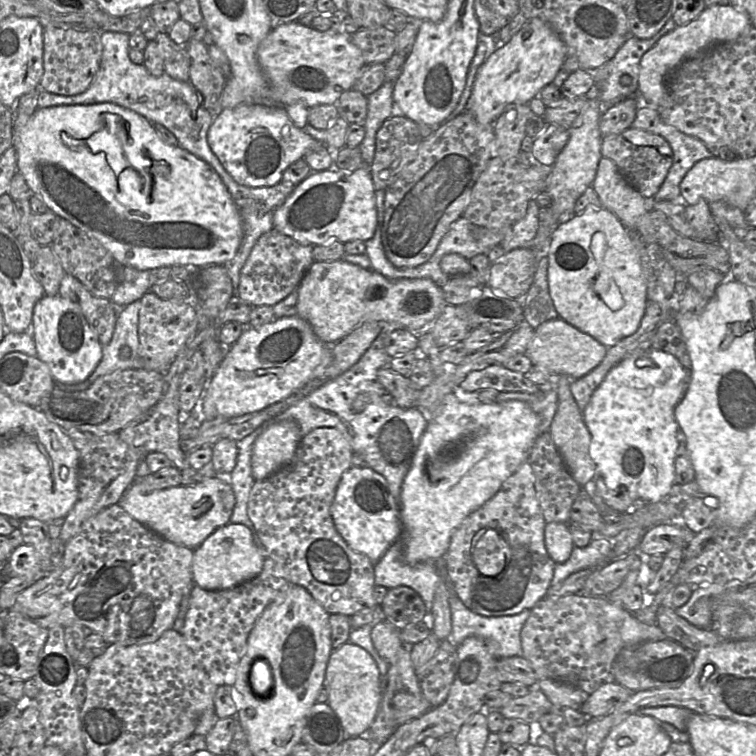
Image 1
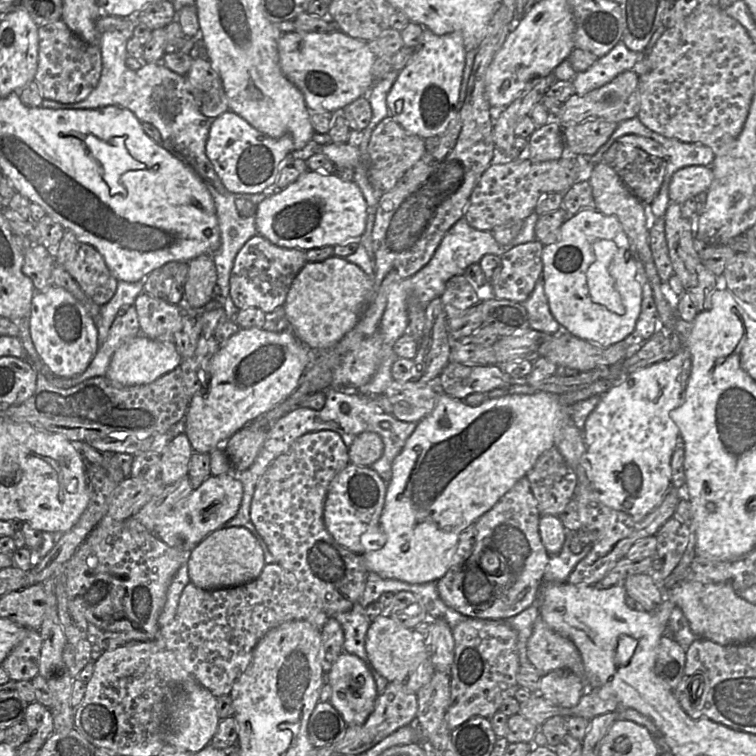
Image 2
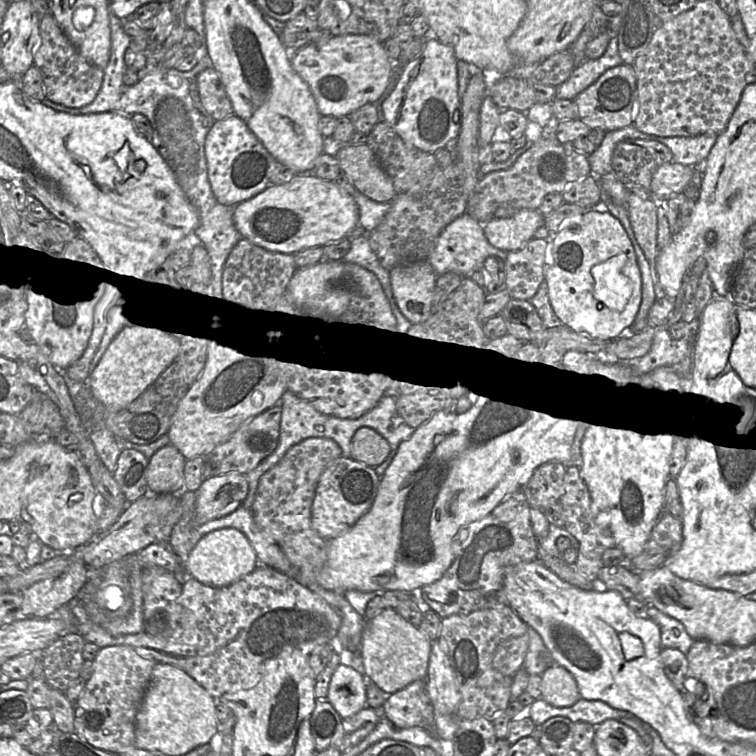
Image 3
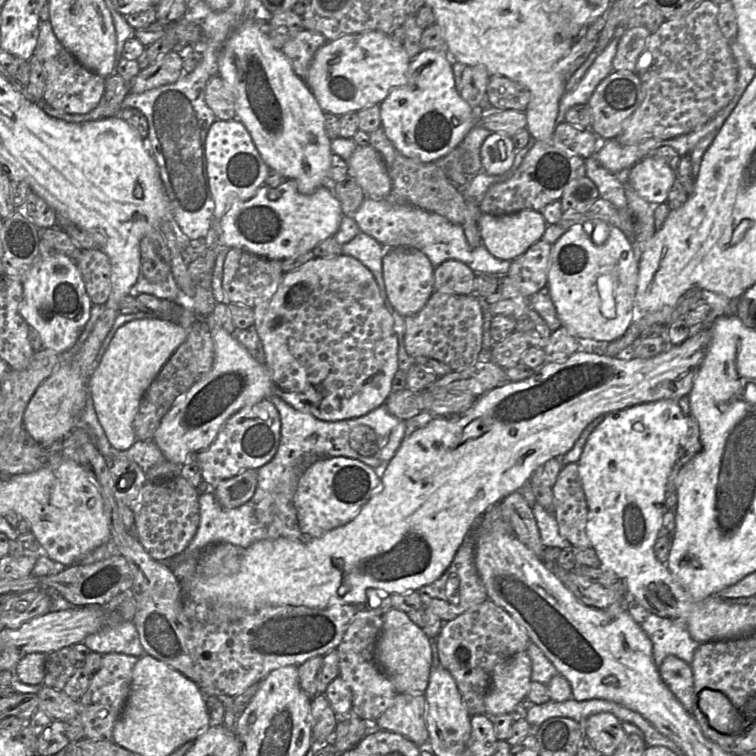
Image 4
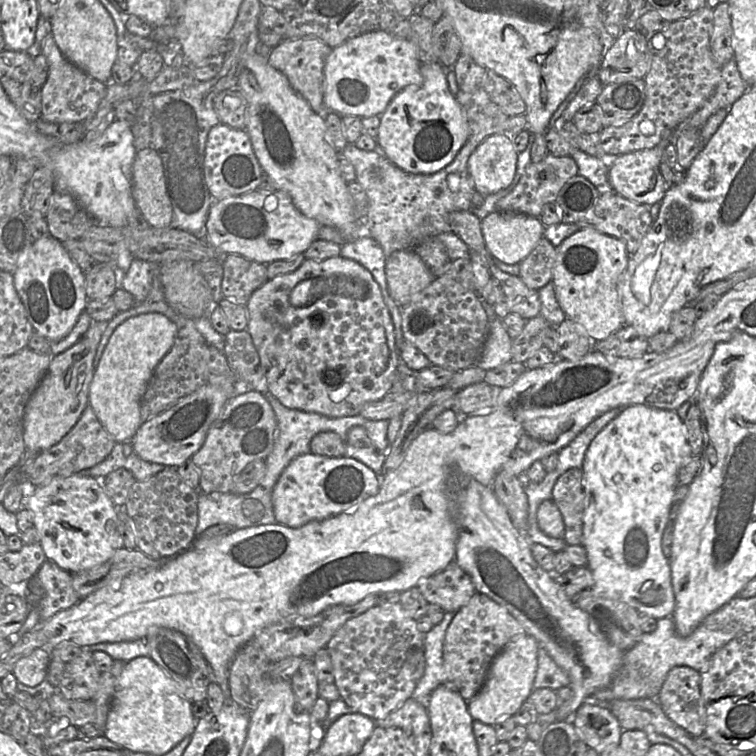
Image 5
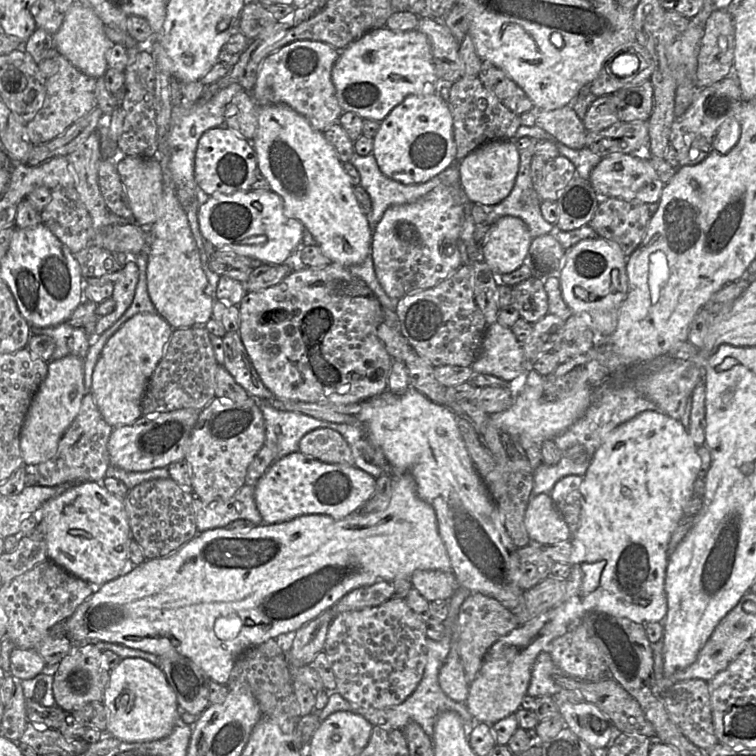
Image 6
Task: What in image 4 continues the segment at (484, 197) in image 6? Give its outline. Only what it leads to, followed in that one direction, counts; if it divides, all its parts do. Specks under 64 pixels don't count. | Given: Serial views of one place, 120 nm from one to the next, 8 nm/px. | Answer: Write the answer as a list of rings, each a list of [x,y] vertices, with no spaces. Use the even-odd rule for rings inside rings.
[[[492,132],[480,148],[483,171],[489,175],[499,175],[510,169],[516,150],[512,139],[500,132]]]

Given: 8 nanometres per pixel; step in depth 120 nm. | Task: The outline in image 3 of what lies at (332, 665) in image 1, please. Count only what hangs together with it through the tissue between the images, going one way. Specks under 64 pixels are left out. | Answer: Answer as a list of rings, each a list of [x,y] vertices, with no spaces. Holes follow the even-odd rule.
[[[339,664],[330,681],[327,700],[343,719],[360,712],[367,705],[363,675]]]

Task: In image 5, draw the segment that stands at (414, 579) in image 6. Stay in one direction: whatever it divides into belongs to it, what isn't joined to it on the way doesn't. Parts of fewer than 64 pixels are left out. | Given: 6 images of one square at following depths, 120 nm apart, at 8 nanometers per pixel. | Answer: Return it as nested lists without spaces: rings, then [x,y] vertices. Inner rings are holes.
[[[455,560],[417,586],[429,604],[440,606],[444,612],[458,612],[476,593],[471,577]]]

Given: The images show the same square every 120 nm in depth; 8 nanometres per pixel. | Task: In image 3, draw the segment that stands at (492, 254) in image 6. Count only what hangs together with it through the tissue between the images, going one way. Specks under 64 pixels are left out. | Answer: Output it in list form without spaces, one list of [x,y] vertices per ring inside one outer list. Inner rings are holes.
[[[521,209],[512,217],[493,219],[483,228],[493,247],[513,252],[533,239],[536,230],[542,225],[544,216],[538,210]]]

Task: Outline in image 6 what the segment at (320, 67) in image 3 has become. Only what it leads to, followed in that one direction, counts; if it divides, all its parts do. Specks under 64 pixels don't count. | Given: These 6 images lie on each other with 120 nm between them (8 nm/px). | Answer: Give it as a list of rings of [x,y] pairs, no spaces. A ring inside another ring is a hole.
[[[386,27],[369,31],[340,52],[331,77],[343,113],[354,112],[363,120],[378,122],[382,122],[407,96],[435,93],[436,84],[439,82],[428,37],[417,29],[397,32]]]

